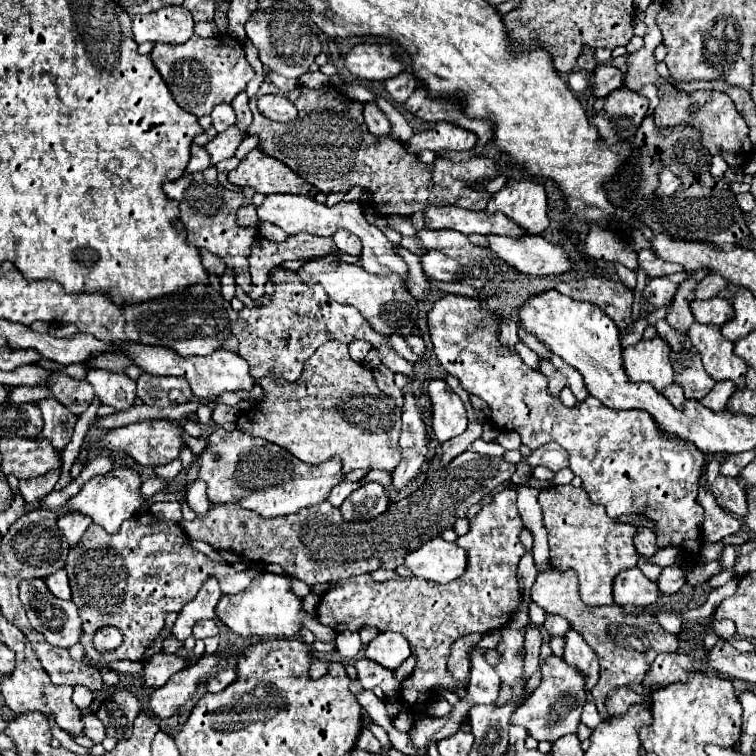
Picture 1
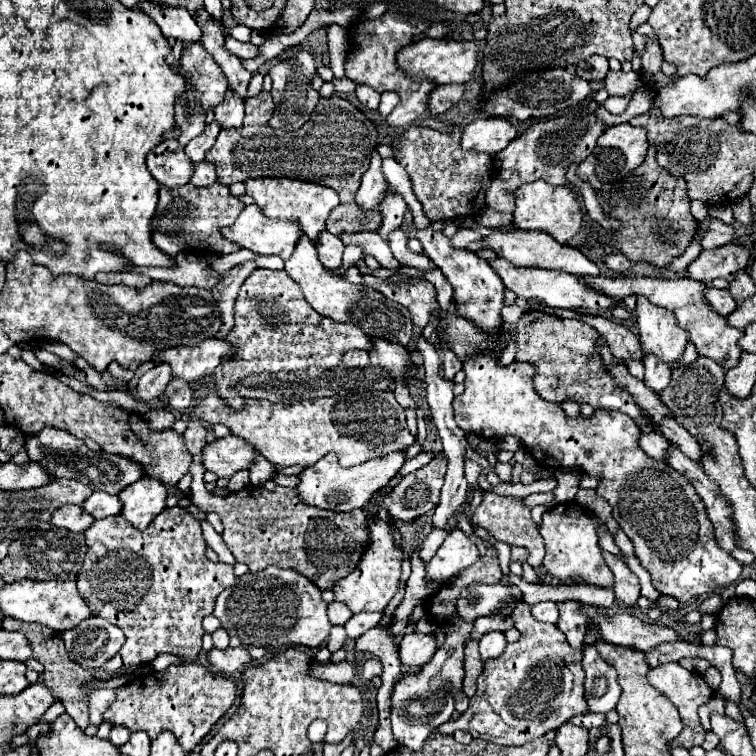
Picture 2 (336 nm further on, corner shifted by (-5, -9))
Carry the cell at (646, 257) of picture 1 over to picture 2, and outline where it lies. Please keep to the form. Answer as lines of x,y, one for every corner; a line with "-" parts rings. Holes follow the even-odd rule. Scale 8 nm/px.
724,244
714,250
702,250
702,254
688,266
688,278
710,284
714,278
730,282
738,270
748,266
748,250
736,244

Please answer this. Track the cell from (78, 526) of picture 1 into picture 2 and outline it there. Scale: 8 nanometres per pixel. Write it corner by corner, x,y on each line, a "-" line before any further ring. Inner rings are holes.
94,492
90,498
82,502
82,510
88,512
94,520
102,520
120,512
120,500
118,496
106,492

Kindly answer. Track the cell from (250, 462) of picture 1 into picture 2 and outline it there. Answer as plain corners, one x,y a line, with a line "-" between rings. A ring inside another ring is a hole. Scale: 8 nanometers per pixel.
392,452
386,458
374,458
352,468
340,468
336,454
326,454
314,466
308,466
298,474
300,482
296,490
304,504
324,510
334,510
334,512
350,512
354,508
362,508
376,490
384,488
400,470
404,460
406,460
404,452

